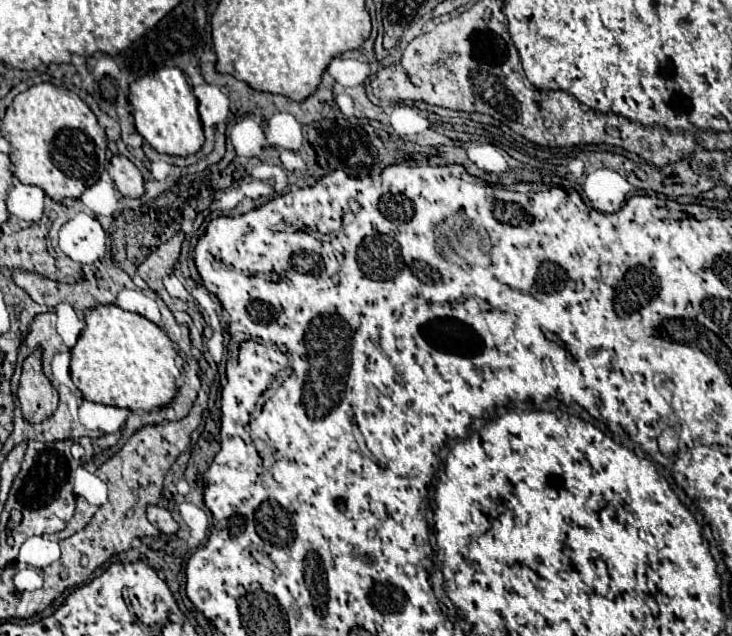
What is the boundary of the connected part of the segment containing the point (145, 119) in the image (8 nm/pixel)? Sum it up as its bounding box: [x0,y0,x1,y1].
[129,67,205,157]

